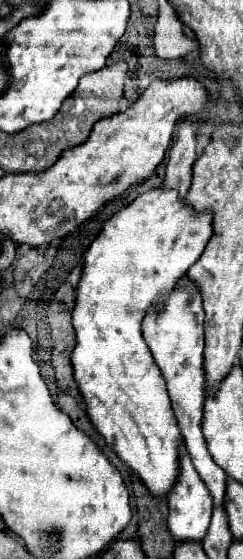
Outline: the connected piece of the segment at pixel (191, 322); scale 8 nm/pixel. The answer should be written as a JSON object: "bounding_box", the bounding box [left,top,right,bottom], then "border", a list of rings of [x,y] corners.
{"bounding_box":[143,281,227,507],"border":[[[179,281],[179,287],[171,295],[171,299],[167,299],[167,305],[163,305],[157,317],[155,313],[149,313],[145,317],[143,337],[155,363],[159,365],[165,377],[171,409],[177,419],[179,431],[185,439],[185,449],[193,461],[193,467],[207,485],[213,497],[213,507],[223,507],[227,491],[227,473],[219,469],[213,457],[209,455],[201,427],[205,397],[203,397],[203,307],[199,301],[199,293],[195,293],[195,289],[183,289],[183,281]]]}

